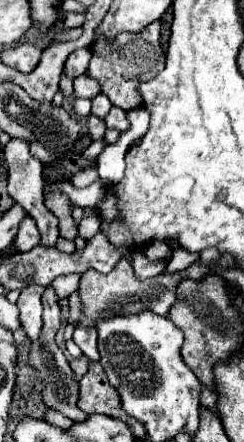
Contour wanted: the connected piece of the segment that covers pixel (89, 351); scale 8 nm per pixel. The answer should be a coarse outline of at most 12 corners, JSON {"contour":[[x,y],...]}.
{"contour":[[76,325],[74,341],[90,361],[98,359],[96,329]]}

